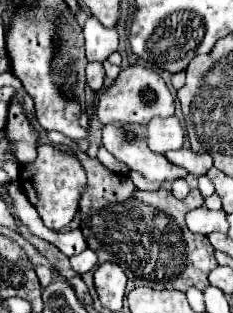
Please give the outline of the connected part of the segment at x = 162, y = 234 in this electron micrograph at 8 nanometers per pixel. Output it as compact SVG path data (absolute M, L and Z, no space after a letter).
M69 152L75 154L85 172L87 172L87 190L81 196L79 210L81 210L81 230L85 234L87 246L97 254L99 262L115 262L121 264L121 268L127 274L126 294L135 286L151 286L159 290L181 290L187 292L191 286L197 290L205 290L209 280L207 274L215 270L217 260L213 256L213 246L203 234L193 234L185 226L185 214L189 210L195 210L205 204L203 196L199 190L191 190L185 200L177 200L169 190L155 190L155 192L143 192L135 188L129 176L123 174L113 174L97 158L89 158L85 152Z

